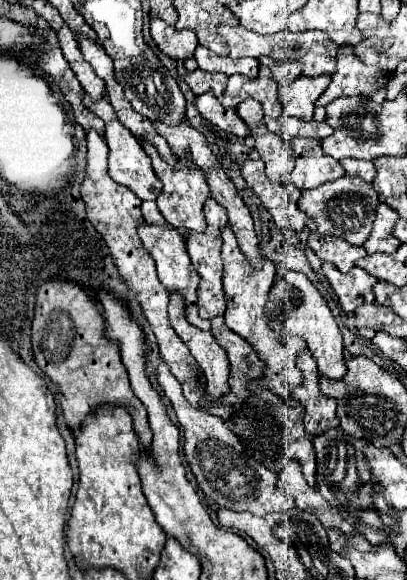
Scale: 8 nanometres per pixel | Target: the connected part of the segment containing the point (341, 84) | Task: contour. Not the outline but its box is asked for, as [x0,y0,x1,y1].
[316,45,388,107]

